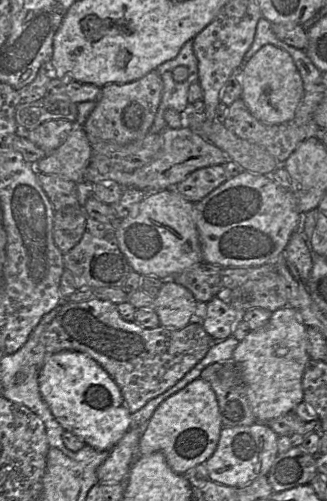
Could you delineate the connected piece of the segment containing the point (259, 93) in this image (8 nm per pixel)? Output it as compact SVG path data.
M272 44L262 46L241 68L242 94L250 113L265 124L282 124L292 120L305 89L291 55Z

